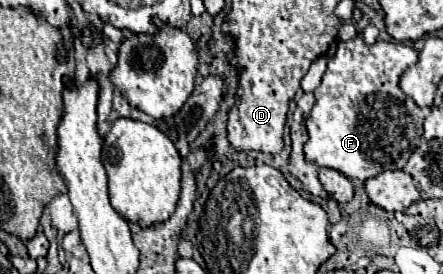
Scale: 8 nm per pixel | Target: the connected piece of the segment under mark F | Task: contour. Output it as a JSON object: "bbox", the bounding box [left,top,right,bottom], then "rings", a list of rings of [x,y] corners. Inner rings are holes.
{"bbox":[305,34,423,182],"rings":[[[361,34],[347,42],[341,42],[335,56],[329,58],[321,86],[315,90],[315,106],[307,118],[309,142],[305,144],[305,158],[315,162],[317,166],[345,172],[345,176],[349,176],[351,180],[357,178],[361,182],[385,170],[401,170],[413,150],[419,146],[423,134],[421,108],[399,88],[401,74],[415,62],[417,50],[405,44],[377,40],[375,44],[367,46]]]}

